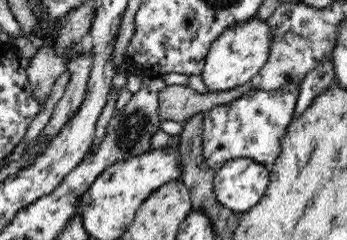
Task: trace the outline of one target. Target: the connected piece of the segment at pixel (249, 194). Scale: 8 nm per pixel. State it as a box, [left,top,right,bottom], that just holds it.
[216,158,270,213]

